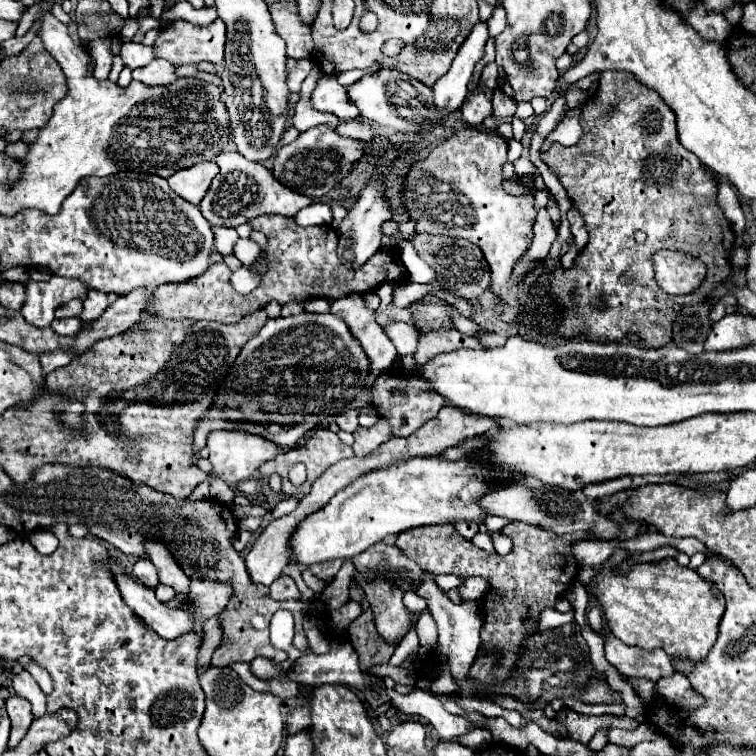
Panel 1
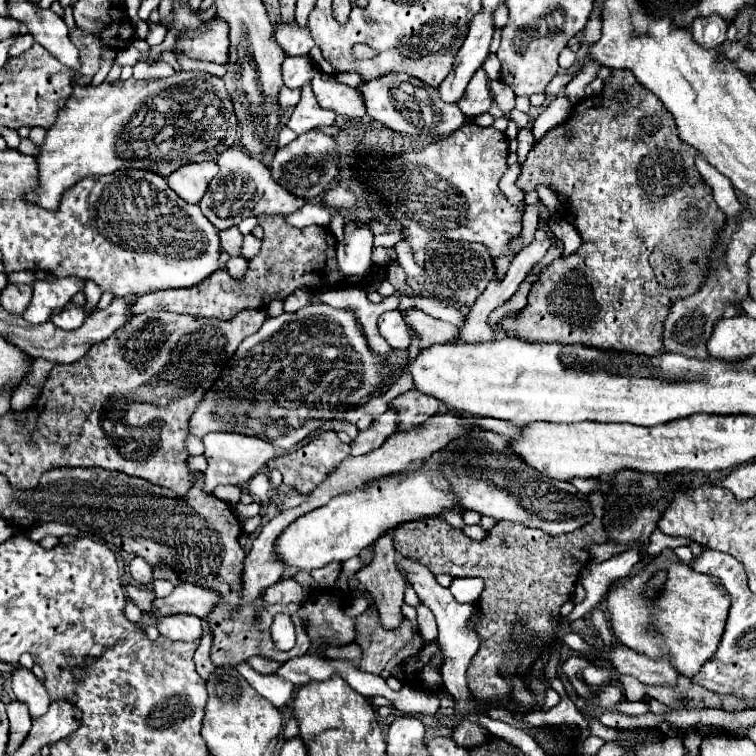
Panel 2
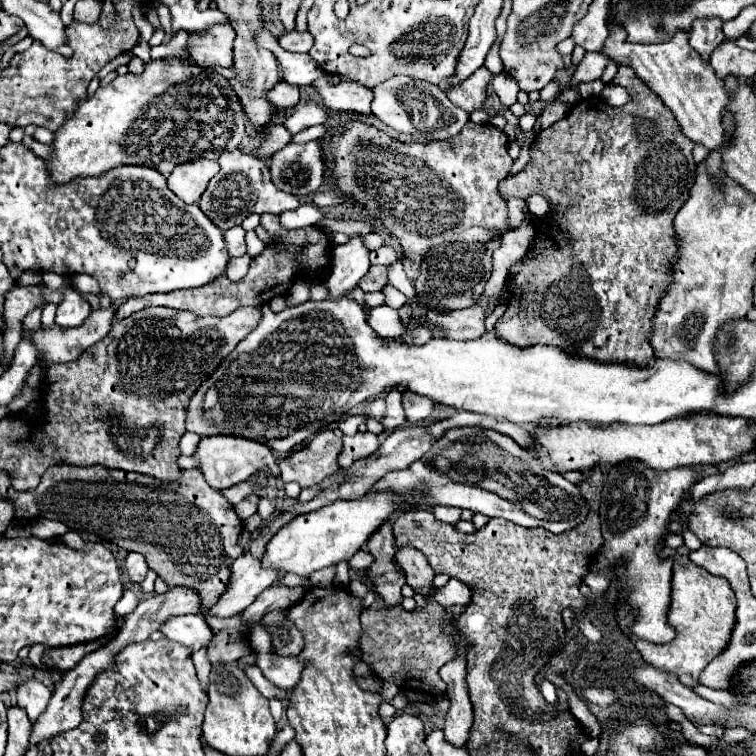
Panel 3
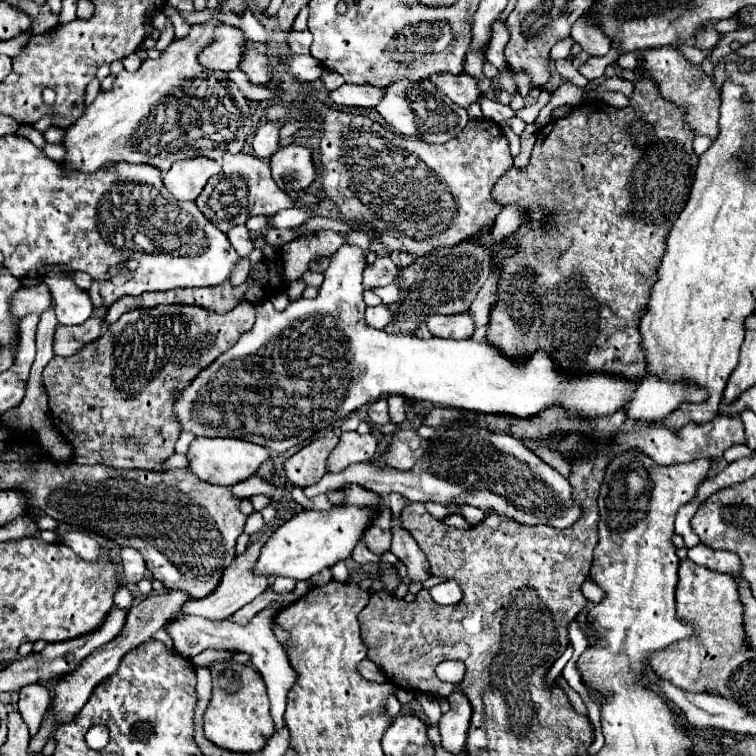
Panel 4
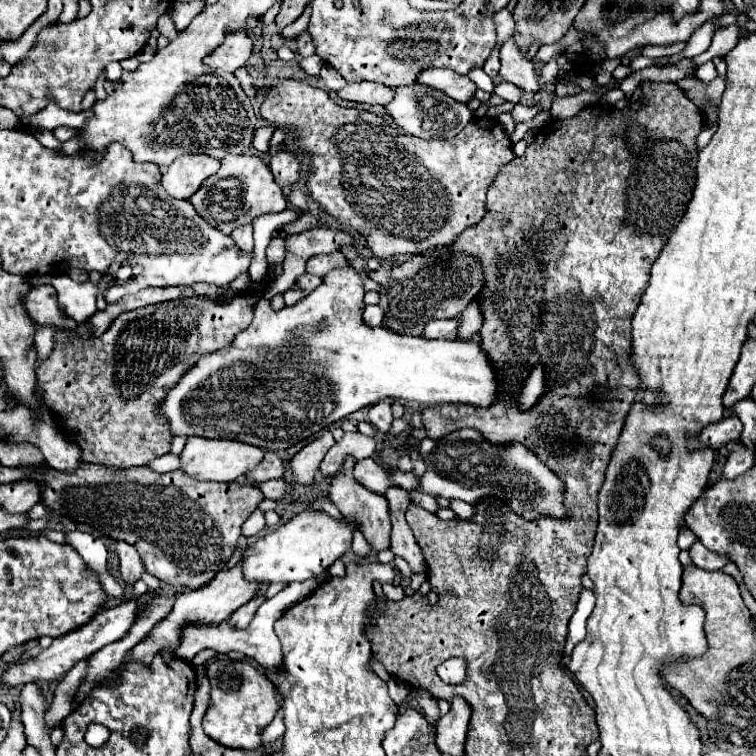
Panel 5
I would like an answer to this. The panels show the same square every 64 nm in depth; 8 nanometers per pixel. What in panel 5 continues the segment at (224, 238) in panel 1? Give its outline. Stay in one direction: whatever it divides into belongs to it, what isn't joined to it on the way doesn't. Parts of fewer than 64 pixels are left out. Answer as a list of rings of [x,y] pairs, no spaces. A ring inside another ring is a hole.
[[[238,226],[230,238],[236,242],[236,246],[242,250],[242,252],[252,252],[252,246],[254,246],[254,240],[252,240],[252,226]]]

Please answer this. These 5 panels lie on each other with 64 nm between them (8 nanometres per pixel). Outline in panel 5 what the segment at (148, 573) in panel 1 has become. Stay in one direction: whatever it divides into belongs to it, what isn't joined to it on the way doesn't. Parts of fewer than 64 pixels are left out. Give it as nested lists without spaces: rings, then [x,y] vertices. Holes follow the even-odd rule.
[[[116,542],[116,554],[120,558],[120,576],[126,584],[134,584],[144,574],[144,564],[136,548],[126,542]]]

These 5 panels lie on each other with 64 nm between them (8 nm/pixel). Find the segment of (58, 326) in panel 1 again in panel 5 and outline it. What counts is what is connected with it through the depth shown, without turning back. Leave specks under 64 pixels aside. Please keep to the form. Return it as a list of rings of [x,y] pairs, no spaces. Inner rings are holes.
[[[52,276],[50,284],[56,290],[60,310],[76,320],[76,324],[84,324],[96,312],[96,294],[100,292],[98,284],[92,282],[74,282],[68,276]]]

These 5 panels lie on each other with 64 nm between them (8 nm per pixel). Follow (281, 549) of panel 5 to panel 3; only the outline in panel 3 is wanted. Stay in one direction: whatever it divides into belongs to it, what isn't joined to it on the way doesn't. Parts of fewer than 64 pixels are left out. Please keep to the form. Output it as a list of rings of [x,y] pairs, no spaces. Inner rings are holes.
[[[370,490],[368,494],[354,500],[336,500],[320,510],[300,514],[292,522],[288,522],[276,536],[268,542],[262,564],[266,568],[276,568],[280,574],[294,572],[308,578],[312,572],[338,564],[342,560],[350,560],[360,548],[366,546],[370,536],[388,520],[392,520],[398,512],[408,512],[414,508],[430,508],[432,504],[420,500],[408,500],[396,490]]]

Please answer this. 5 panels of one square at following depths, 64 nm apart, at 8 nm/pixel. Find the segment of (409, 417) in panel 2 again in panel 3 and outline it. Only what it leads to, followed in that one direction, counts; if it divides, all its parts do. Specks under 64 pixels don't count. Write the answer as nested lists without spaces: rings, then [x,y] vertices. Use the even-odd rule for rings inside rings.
[[[404,392],[402,406],[404,406],[404,412],[406,412],[406,422],[416,424],[416,422],[422,422],[422,420],[430,418],[434,402],[428,400],[428,398],[422,398],[414,392]]]

